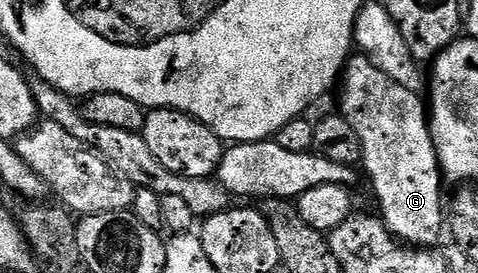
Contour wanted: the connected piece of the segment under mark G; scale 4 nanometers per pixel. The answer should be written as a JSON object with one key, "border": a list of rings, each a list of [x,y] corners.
{"border":[[[361,55],[351,56],[343,69],[338,93],[337,112],[352,125],[362,144],[361,168],[366,168],[370,185],[378,196],[377,212],[387,229],[398,241],[413,247],[433,247],[439,244],[438,236],[444,233],[444,197],[442,168],[438,166],[438,156],[434,150],[434,140],[430,134],[430,118],[423,98],[417,93],[400,87],[396,79],[388,79],[380,67],[376,67]]]}

